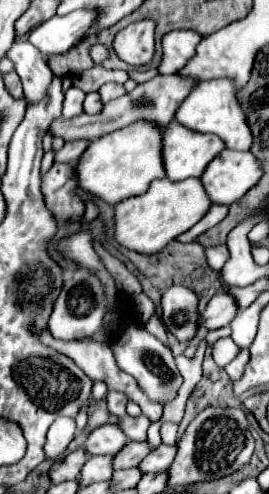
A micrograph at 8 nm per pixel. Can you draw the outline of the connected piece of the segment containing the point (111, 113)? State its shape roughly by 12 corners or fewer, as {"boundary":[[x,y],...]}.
{"boundary":[[154,76],[98,114],[56,118],[64,142],[96,140],[138,120],[164,128],[196,84]]}

